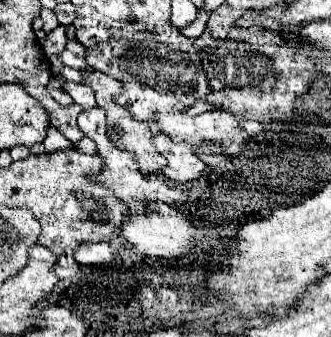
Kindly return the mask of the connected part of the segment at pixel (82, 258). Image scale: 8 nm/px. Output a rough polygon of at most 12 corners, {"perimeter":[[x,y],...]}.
{"perimeter":[[85,243],[75,253],[82,267],[107,265],[109,243]]}

